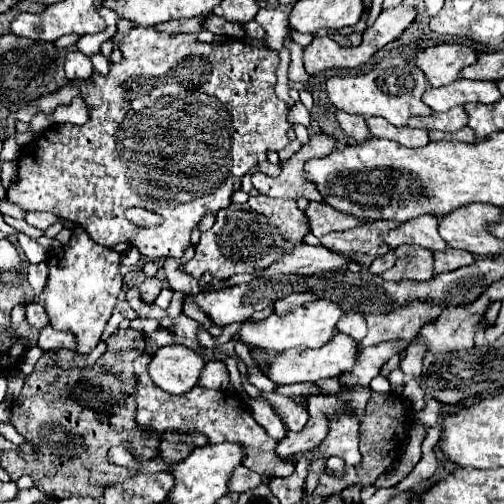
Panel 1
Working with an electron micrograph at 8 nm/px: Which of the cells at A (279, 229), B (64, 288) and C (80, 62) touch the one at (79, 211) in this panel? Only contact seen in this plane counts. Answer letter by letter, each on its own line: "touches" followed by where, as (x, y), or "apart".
A: touches (224, 208)
B: touches (92, 238)
C: touches (82, 79)

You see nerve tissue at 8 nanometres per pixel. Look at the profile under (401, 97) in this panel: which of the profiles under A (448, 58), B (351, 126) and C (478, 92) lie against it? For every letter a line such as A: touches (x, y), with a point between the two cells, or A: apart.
A: touches (423, 71)
B: touches (351, 113)
C: touches (425, 102)

